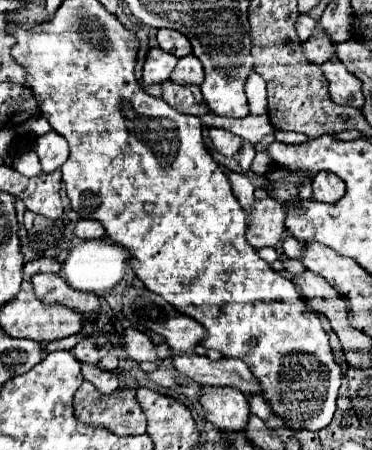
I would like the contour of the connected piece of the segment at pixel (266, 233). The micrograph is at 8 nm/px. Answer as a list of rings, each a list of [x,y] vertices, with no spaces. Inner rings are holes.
[[[261,198],[253,204],[245,238],[253,248],[275,246],[285,234],[285,210],[273,198]]]

